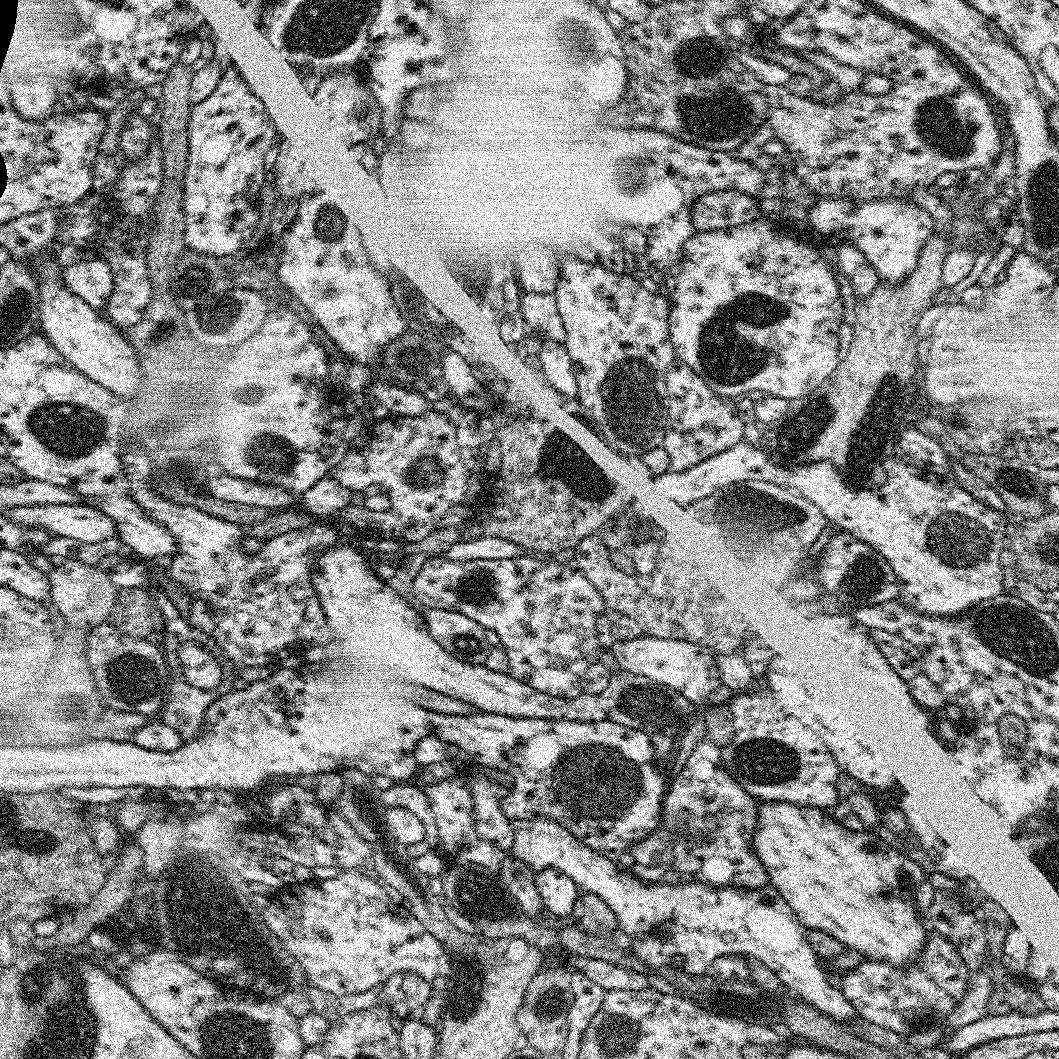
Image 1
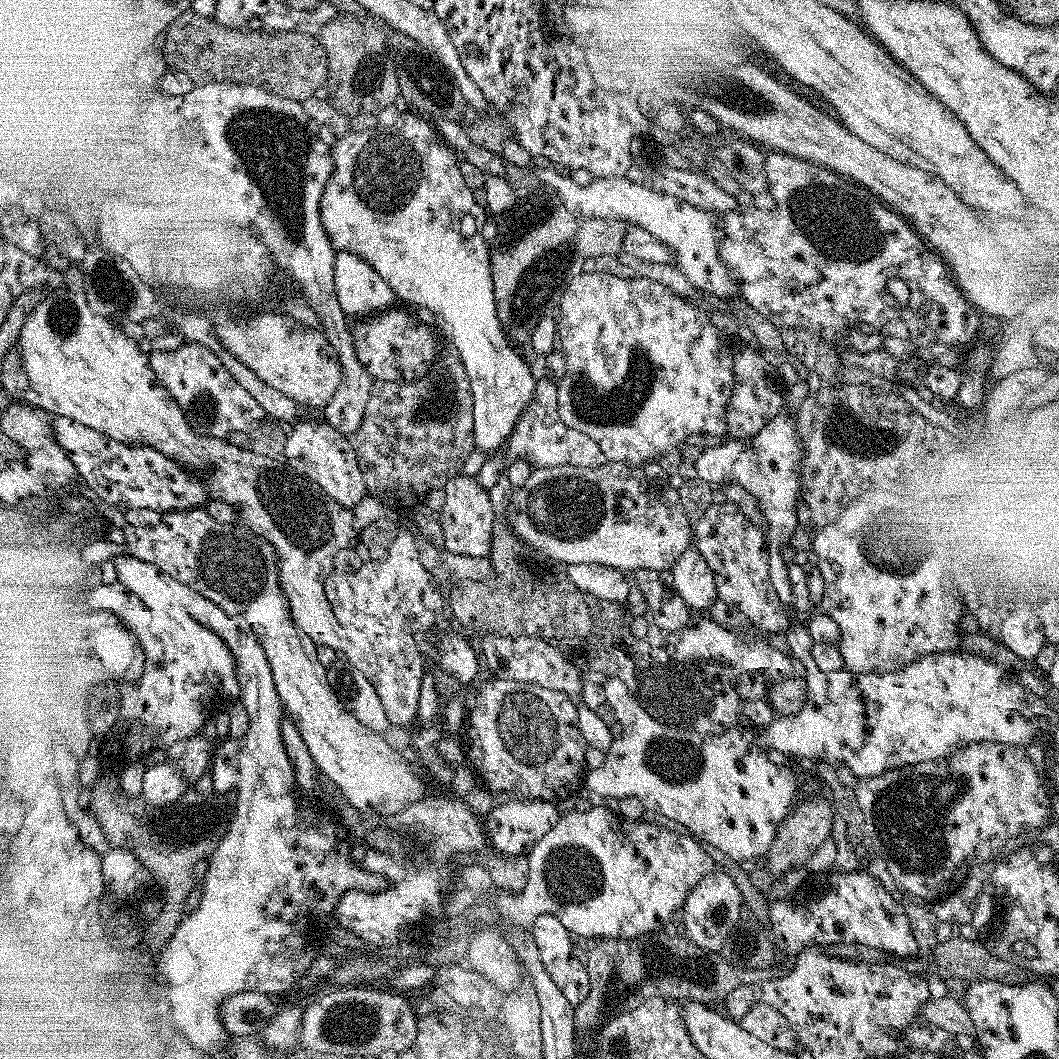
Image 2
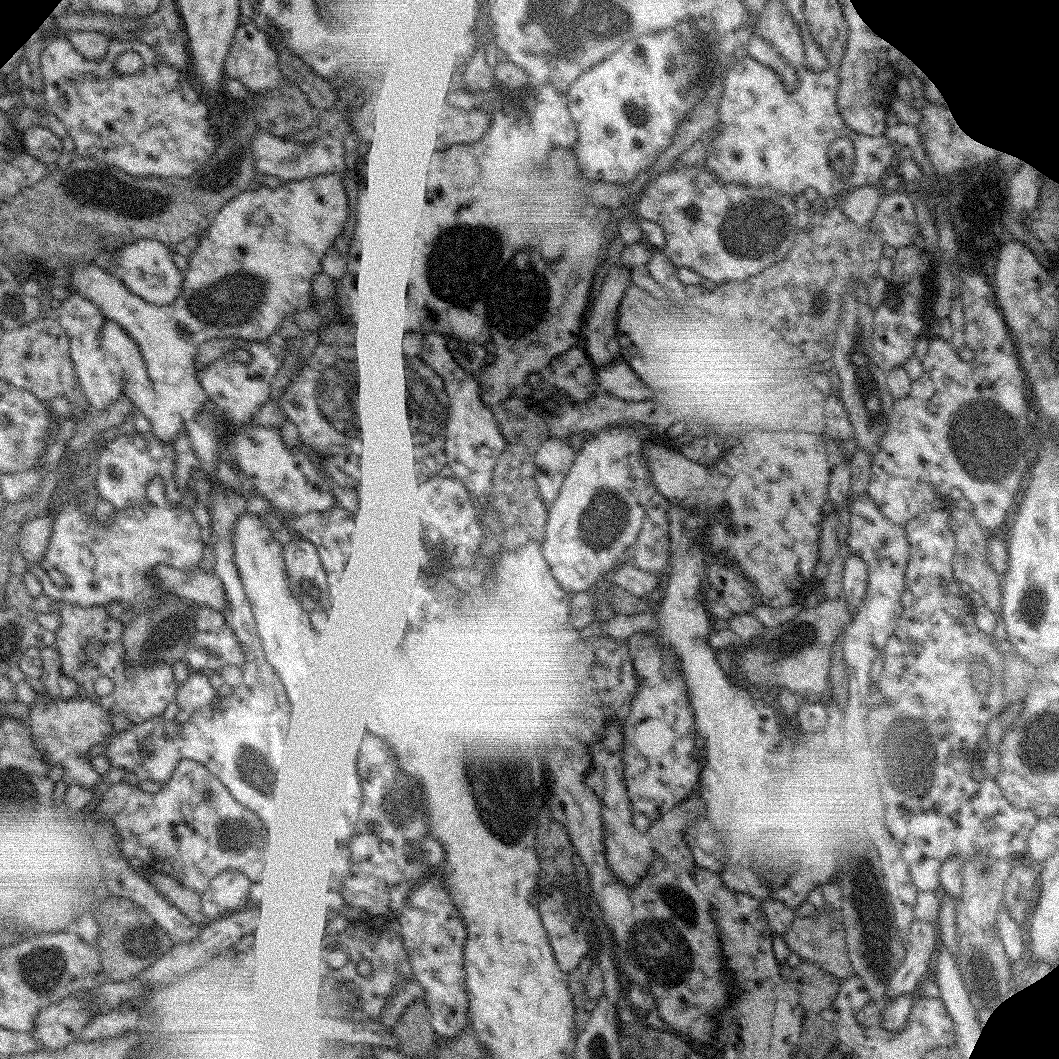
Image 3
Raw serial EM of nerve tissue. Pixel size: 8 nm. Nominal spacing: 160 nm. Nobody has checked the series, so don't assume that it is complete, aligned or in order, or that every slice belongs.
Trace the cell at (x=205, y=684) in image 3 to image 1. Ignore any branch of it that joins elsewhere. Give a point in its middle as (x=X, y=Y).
(x=415, y=799)

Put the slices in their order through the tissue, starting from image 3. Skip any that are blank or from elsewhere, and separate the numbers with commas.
3, 2, 1

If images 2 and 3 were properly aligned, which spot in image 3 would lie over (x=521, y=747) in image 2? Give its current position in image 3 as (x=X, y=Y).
(x=337, y=401)

